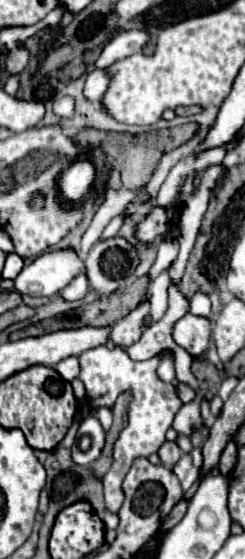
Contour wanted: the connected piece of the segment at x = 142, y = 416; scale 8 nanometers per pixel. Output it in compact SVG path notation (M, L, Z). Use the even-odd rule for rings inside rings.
M142 300L127 316L111 326L110 339L115 344L112 350L108 350L106 346L98 346L98 348L92 348L92 350L86 350L84 354L80 354L80 376L78 378L86 386L86 404L90 404L92 408L100 408L100 406L110 406L112 408L120 392L124 392L124 390L132 392L132 402L128 406L128 426L120 432L120 438L116 440L114 462L112 462L110 470L102 478L104 496L106 496L106 508L110 512L118 512L122 502L124 502L122 480L124 480L124 474L128 474L132 462L136 458L140 458L140 456L148 458L150 454L158 452L158 448L166 442L166 432L172 426L172 420L174 420L176 412L184 404L178 398L176 388L172 384L168 384L168 382L162 382L156 376L156 368L158 368L162 356L172 354L170 350L162 350L154 358L142 360L142 362L134 362L128 356L128 352L126 352L126 348L138 342L144 332L144 329L142 330L142 321L148 314L149 309L150 302Z

